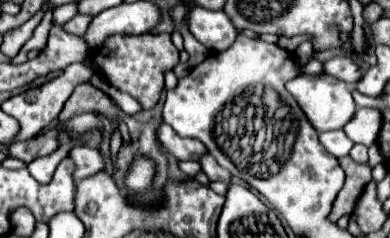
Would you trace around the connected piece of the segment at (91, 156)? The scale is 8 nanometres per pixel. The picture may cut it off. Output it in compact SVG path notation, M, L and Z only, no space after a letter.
M78 146L70 150L72 160L76 162L76 172L74 178L82 180L90 174L96 174L104 168L104 156L98 148L88 148L88 146Z

